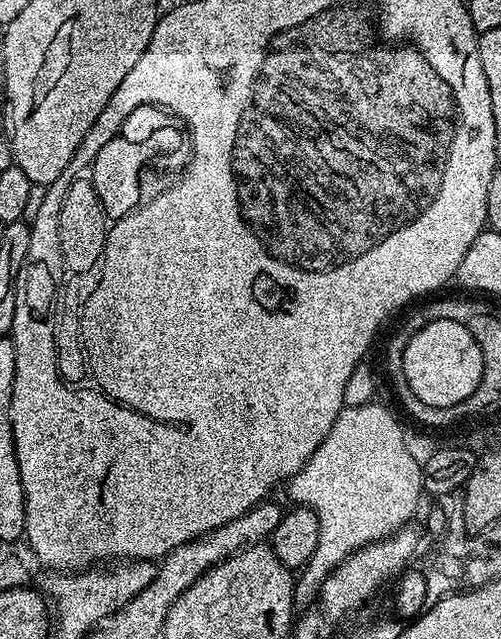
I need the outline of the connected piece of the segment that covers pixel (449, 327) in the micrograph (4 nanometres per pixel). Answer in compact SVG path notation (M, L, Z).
M433 321L413 333L405 345L403 369L405 380L420 401L429 406L449 407L465 401L475 392L483 376L483 358L466 323Z

